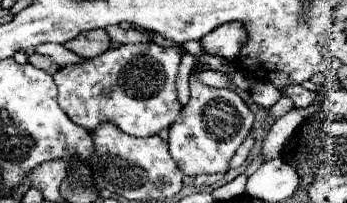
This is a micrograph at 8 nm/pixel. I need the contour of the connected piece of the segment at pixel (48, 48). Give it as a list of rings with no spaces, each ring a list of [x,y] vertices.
[[[43,43],[43,45],[37,45],[37,47],[35,47],[35,53],[53,57],[55,63],[59,63],[61,67],[67,67],[67,65],[71,65],[71,63],[79,63],[79,61],[81,61],[81,57],[73,55],[69,49],[65,49],[65,47],[59,45],[59,43]]]

